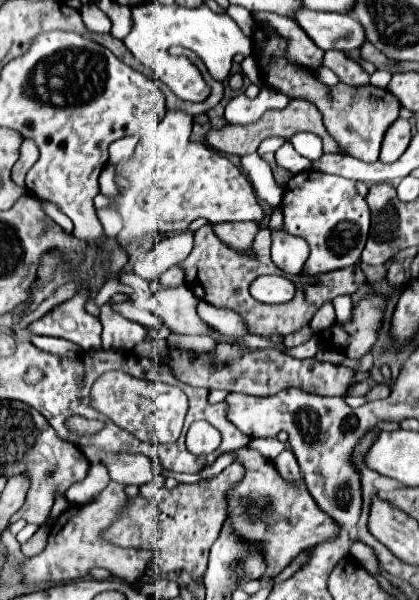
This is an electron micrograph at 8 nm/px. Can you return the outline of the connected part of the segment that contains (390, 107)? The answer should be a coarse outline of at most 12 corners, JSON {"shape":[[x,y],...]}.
{"shape":[[258,26],[260,80],[318,106],[350,156],[376,162],[402,104],[376,86],[324,86]]}

